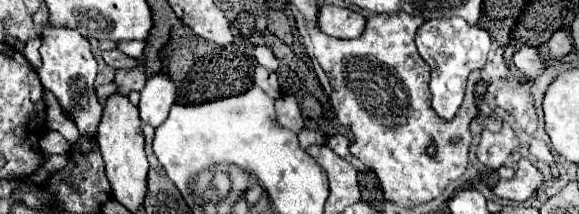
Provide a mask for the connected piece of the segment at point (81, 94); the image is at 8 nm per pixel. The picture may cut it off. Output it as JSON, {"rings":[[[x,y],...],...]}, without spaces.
{"rings":[[[51,24],[43,28],[41,36],[43,36],[43,44],[41,44],[43,66],[37,70],[41,84],[49,92],[53,92],[53,96],[61,104],[61,110],[71,118],[71,122],[77,126],[81,136],[93,138],[101,122],[103,106],[99,104],[95,96],[95,88],[93,88],[93,80],[97,74],[97,62],[91,54],[87,38],[83,38],[77,30],[53,28]]]}

